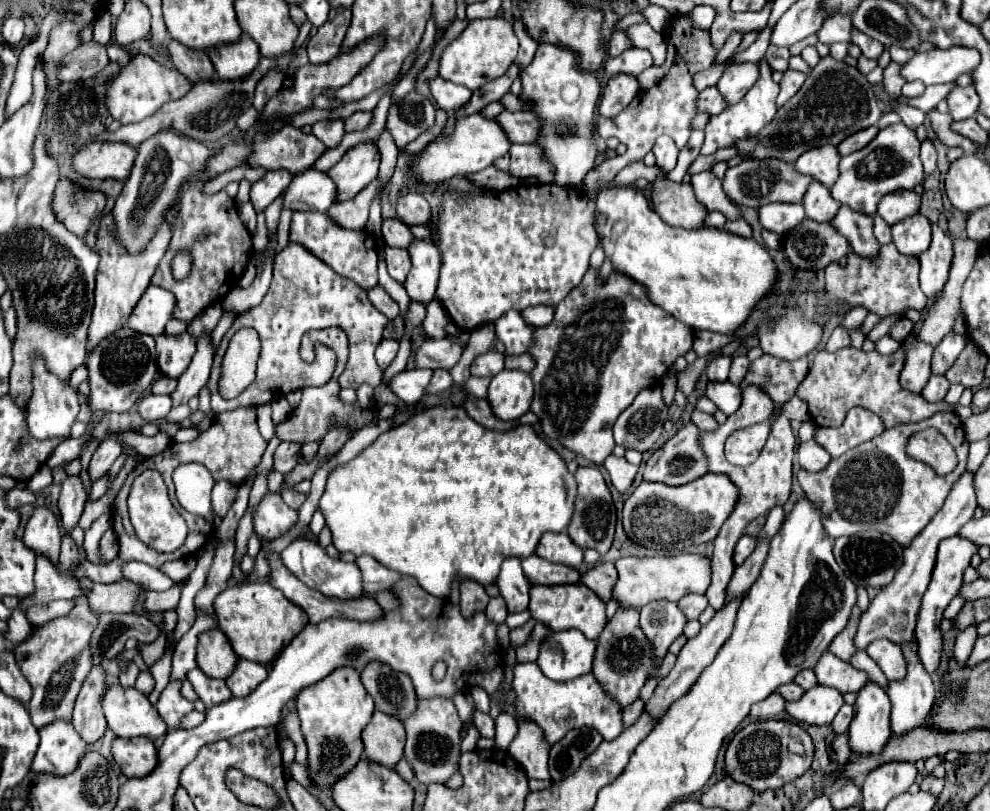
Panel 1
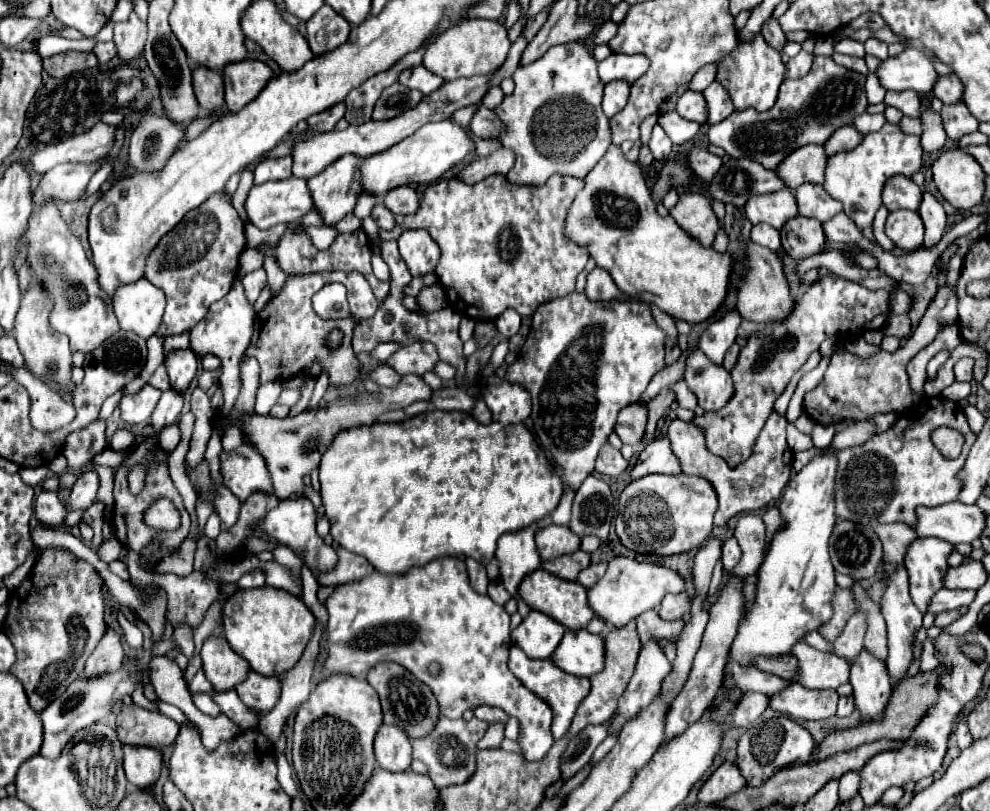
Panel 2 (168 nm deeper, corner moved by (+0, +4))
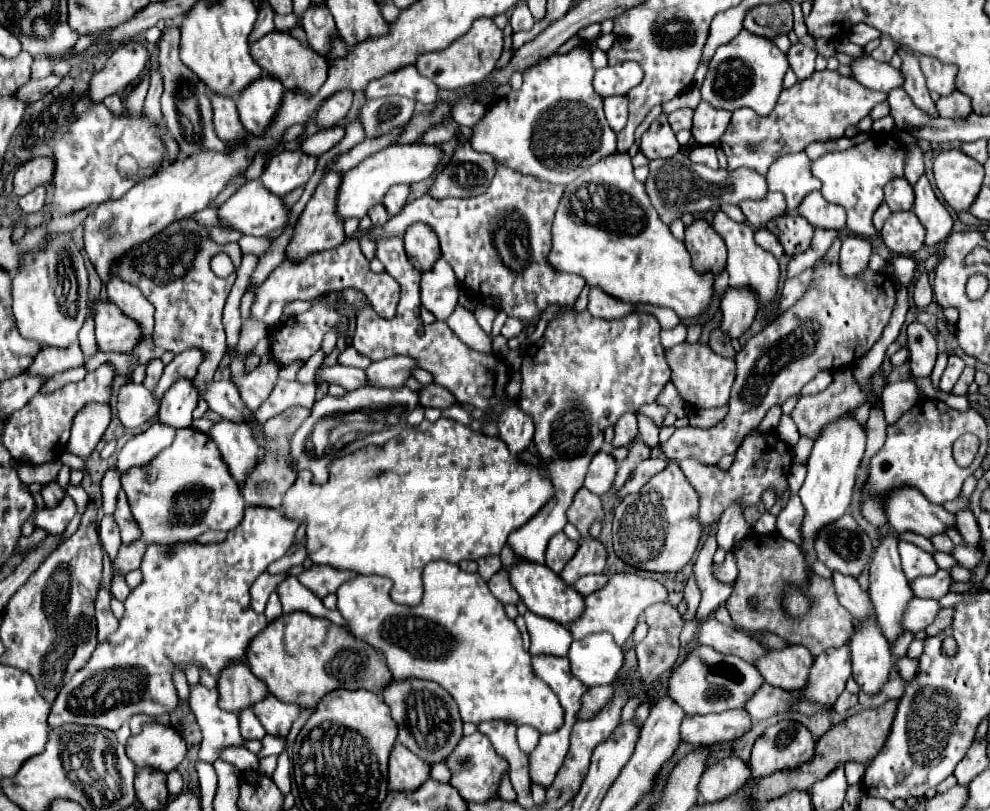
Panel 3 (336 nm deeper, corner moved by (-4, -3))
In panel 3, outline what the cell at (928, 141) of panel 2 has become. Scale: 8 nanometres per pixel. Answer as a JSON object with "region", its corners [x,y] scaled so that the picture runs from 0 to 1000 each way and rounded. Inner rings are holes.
{"region":[[[907,60],[907,68],[911,70],[911,90],[913,90],[913,112],[919,117],[919,122],[923,125],[923,129],[927,134],[931,134],[933,139],[937,139],[939,144],[947,144],[947,137],[945,137],[945,129],[939,120],[939,112],[935,110],[935,100],[933,100],[933,92],[929,88],[929,80],[927,80],[927,68],[915,63],[915,60]]]}

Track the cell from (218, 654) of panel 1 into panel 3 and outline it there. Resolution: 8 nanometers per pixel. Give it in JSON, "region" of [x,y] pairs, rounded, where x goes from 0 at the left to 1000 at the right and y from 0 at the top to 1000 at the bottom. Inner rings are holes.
{"region":[[[234,818],[234,822],[230,822],[230,827],[220,837],[220,855],[222,874],[242,879],[244,874],[261,867],[261,862],[267,862],[271,857],[271,847],[248,818]]]}

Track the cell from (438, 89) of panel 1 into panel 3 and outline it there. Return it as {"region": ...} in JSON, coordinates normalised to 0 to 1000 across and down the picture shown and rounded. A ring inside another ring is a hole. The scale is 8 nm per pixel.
{"region":[[[412,80],[412,83],[406,83],[404,88],[398,88],[396,92],[390,92],[386,97],[376,100],[370,107],[368,117],[370,117],[370,122],[404,117],[404,120],[420,122],[428,129],[436,129],[442,122],[442,107],[434,97],[428,97],[420,88],[420,83]]]}

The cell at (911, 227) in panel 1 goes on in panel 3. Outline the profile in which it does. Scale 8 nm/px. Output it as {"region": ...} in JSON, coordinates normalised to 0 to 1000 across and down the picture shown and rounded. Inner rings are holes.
{"region":[[[923,260],[901,263],[891,280],[891,297],[907,314],[923,314],[933,302],[935,285]]]}

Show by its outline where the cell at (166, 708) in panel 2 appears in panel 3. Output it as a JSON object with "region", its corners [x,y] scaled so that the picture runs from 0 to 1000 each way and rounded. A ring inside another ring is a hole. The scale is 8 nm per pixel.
{"region":[[[229,921],[223,927],[221,935],[241,946],[242,952],[251,951],[252,948],[253,951],[261,951],[262,948],[260,932],[245,921]]]}

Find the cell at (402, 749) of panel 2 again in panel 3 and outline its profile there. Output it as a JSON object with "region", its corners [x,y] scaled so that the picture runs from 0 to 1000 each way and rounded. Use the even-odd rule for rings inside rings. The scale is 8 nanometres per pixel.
{"region":[[[400,916],[392,938],[392,973],[420,973],[434,958],[434,943],[428,941],[420,928],[412,926],[406,916]]]}

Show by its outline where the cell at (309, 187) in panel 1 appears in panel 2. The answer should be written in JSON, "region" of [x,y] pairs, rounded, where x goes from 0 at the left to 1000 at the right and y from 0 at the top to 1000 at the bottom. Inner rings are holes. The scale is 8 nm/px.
{"region":[[[291,219],[281,224],[257,227],[248,244],[251,271],[263,281],[271,284],[279,276],[299,274],[303,266],[315,259],[315,242],[311,229],[303,219]]]}

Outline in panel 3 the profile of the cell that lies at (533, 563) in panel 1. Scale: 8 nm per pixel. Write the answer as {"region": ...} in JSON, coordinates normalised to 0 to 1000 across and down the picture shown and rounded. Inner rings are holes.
{"region":[[[590,665],[582,684],[572,694],[570,704],[566,707],[566,714],[574,721],[580,721],[582,714],[596,709],[596,707],[608,707],[612,697],[612,677],[602,665]]]}

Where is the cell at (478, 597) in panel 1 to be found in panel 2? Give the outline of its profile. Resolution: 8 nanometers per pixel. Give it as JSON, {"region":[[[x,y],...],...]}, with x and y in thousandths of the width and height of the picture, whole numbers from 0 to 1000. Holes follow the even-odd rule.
{"region":[[[473,688],[471,691],[471,698],[473,698],[473,708],[475,708],[475,718],[477,723],[481,725],[481,730],[485,732],[491,732],[491,723],[493,723],[493,713],[491,713],[491,700],[489,695]]]}

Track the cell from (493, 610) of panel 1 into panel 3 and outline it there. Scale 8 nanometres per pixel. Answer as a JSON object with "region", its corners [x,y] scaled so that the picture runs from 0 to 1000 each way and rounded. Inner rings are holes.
{"region":[[[505,702],[505,704],[493,716],[493,724],[495,724],[497,734],[499,734],[505,744],[509,744],[509,746],[513,746],[513,744],[521,746],[521,744],[525,741],[525,734],[523,734],[523,731],[519,729],[519,724],[515,721],[513,704],[511,704],[511,702]]]}

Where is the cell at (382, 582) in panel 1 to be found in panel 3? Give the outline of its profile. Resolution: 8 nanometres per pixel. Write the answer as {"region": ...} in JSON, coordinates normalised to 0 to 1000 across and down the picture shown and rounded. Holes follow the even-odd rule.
{"region":[[[315,697],[313,702],[301,709],[303,719],[311,724],[319,736],[329,736],[331,731],[339,731],[339,726],[349,719],[349,714],[358,714],[362,707],[358,704],[343,704],[331,697]]]}

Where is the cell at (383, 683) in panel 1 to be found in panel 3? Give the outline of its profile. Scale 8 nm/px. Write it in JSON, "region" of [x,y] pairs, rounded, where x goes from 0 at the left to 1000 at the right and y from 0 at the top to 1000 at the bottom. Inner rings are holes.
{"region":[[[426,837],[396,840],[386,852],[388,867],[396,877],[396,887],[402,894],[402,914],[426,933],[432,943],[444,941],[463,919],[467,909],[467,889],[459,862],[442,842]]]}

